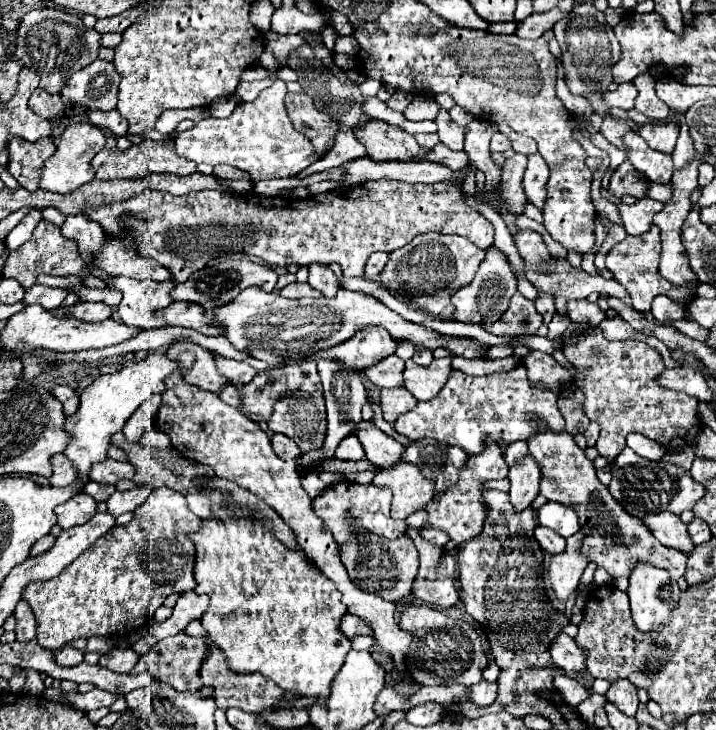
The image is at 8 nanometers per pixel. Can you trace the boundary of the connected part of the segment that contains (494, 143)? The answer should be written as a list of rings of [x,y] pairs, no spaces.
[[[495,133],[493,139],[491,139],[491,153],[505,153],[507,149],[511,149],[509,139],[501,133]]]

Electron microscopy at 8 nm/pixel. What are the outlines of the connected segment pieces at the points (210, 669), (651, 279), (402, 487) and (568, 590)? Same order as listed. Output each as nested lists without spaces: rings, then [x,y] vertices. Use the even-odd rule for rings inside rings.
[[[207,641],[211,645],[211,657],[207,657],[207,661],[203,663],[203,669],[201,669],[201,677],[203,677],[203,683],[205,685],[211,685],[215,687],[215,703],[219,709],[229,709],[229,707],[239,707],[243,711],[251,711],[251,713],[259,713],[267,707],[277,707],[275,701],[279,697],[287,697],[291,699],[291,695],[285,695],[273,681],[267,681],[265,677],[259,677],[259,673],[255,675],[241,675],[241,673],[235,673],[227,667],[227,663],[223,661],[223,653],[219,653],[219,649],[215,649],[215,645],[211,641]]]
[[[651,225],[651,229],[641,235],[641,237],[631,237],[627,235],[621,243],[617,243],[609,253],[607,253],[607,269],[615,275],[615,279],[627,289],[629,297],[631,297],[631,305],[639,311],[649,311],[649,303],[653,303],[653,299],[657,295],[667,295],[673,301],[679,303],[687,303],[693,297],[693,289],[687,285],[681,287],[669,287],[665,291],[665,279],[659,275],[659,257],[661,257],[661,231],[657,225]]]
[[[399,463],[391,471],[379,471],[373,479],[373,485],[393,491],[393,519],[407,519],[411,513],[425,509],[433,499],[431,481],[423,479],[417,465],[413,463]]]
[[[583,531],[575,533],[567,539],[567,547],[563,553],[551,557],[549,565],[549,581],[557,601],[567,603],[571,593],[577,589],[577,583],[587,567],[587,559],[579,557],[579,541],[583,539]]]

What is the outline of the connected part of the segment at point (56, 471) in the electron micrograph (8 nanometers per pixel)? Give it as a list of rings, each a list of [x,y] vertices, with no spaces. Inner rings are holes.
[[[61,453],[51,457],[51,467],[53,467],[53,475],[49,479],[51,487],[65,487],[71,485],[71,481],[75,481],[75,469],[71,461],[61,457]]]

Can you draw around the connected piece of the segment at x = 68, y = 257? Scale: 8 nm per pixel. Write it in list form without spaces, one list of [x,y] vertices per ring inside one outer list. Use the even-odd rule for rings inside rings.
[[[39,221],[31,239],[27,243],[23,243],[19,249],[9,253],[9,257],[5,261],[5,269],[3,269],[3,277],[17,279],[23,289],[31,289],[37,283],[39,273],[45,273],[45,275],[79,275],[79,277],[91,275],[89,265],[85,263],[83,255],[77,249],[77,241],[63,237],[61,229],[49,221]]]

